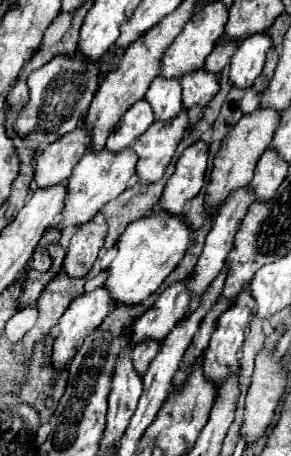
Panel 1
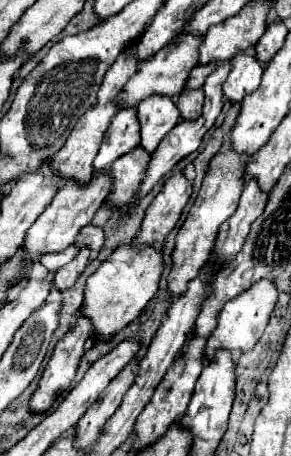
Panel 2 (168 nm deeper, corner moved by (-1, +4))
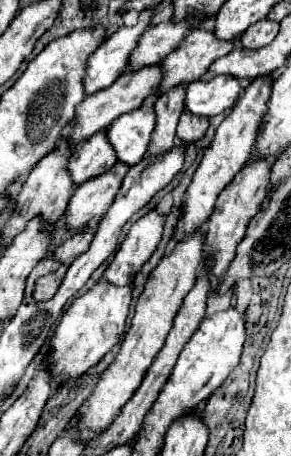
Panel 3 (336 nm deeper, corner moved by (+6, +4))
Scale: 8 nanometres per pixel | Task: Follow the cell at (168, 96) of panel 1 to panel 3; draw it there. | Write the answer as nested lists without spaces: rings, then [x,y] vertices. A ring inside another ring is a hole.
[[[143,104],[141,108],[113,120],[107,128],[107,138],[117,154],[117,160],[127,166],[141,162],[147,152],[153,128],[155,112],[149,104]]]

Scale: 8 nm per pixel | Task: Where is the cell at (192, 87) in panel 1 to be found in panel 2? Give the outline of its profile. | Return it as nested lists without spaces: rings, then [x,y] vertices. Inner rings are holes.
[[[182,90],[182,94],[176,100],[176,106],[182,114],[184,120],[194,120],[202,112],[202,102],[204,102],[204,90]]]

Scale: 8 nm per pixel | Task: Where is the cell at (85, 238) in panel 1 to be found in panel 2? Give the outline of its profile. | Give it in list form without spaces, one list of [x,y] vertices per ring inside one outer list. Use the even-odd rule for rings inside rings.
[[[80,248],[78,254],[76,254],[76,258],[74,258],[70,264],[62,266],[62,268],[56,272],[56,278],[54,278],[56,288],[58,288],[58,290],[68,290],[68,288],[72,288],[74,282],[78,280],[78,276],[84,272],[88,260],[90,260],[90,248]]]

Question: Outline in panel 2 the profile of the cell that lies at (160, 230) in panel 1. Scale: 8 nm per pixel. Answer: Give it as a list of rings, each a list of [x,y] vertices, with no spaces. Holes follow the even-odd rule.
[[[136,242],[116,246],[116,250],[100,262],[96,272],[86,282],[86,300],[82,310],[82,314],[94,324],[96,340],[110,340],[116,332],[140,316],[148,300],[152,300],[158,292],[162,272],[162,250],[156,250],[154,246],[140,246]]]

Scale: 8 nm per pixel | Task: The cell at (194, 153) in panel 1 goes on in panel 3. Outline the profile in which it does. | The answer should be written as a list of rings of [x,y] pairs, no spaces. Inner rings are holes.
[[[151,210],[149,214],[139,218],[131,226],[131,230],[125,236],[125,240],[121,242],[121,246],[117,248],[115,258],[107,266],[103,278],[115,286],[129,284],[133,280],[133,276],[139,272],[139,268],[155,252],[155,248],[161,240],[161,234],[163,234],[163,224],[165,224],[165,216],[157,214],[155,210]]]

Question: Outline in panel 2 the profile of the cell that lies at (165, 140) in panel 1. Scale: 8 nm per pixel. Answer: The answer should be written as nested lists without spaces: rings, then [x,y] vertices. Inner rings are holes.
[[[136,148],[136,150],[130,150],[128,154],[124,154],[124,158],[118,158],[110,166],[112,194],[108,196],[108,200],[112,200],[112,204],[116,208],[132,202],[136,190],[140,190],[140,182],[144,180],[150,158],[152,158],[152,154]]]

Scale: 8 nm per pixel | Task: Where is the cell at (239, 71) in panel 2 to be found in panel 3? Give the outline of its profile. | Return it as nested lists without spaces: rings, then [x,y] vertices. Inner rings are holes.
[[[217,76],[209,82],[191,82],[185,88],[185,102],[183,102],[183,110],[195,116],[217,116],[223,110],[231,108],[239,96],[241,96],[243,88],[241,82],[233,76]]]

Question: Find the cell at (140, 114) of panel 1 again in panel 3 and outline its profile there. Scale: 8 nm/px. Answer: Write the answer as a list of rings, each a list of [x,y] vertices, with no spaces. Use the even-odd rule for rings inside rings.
[[[99,132],[99,134],[93,134],[87,142],[81,142],[79,146],[73,148],[67,170],[69,170],[69,176],[73,178],[73,184],[79,186],[107,172],[109,168],[113,168],[115,162],[117,158],[105,132]]]

